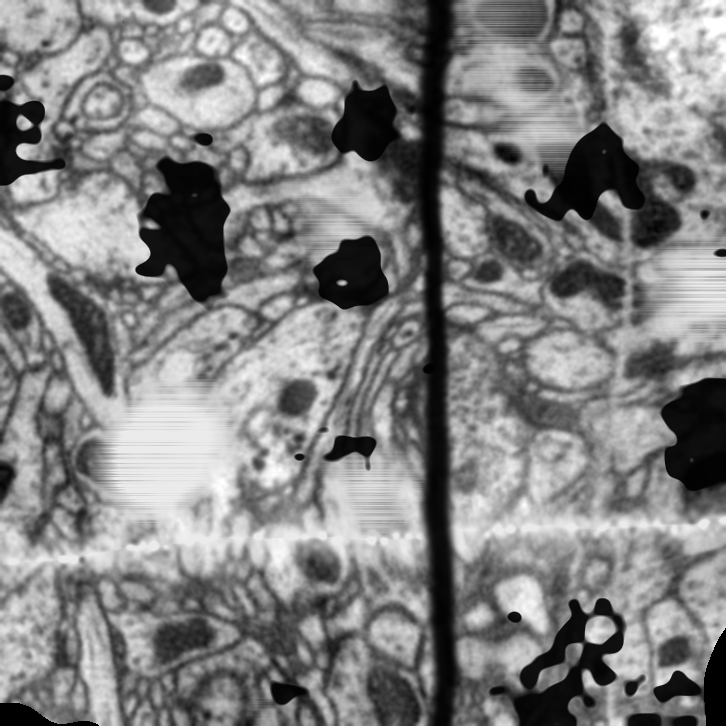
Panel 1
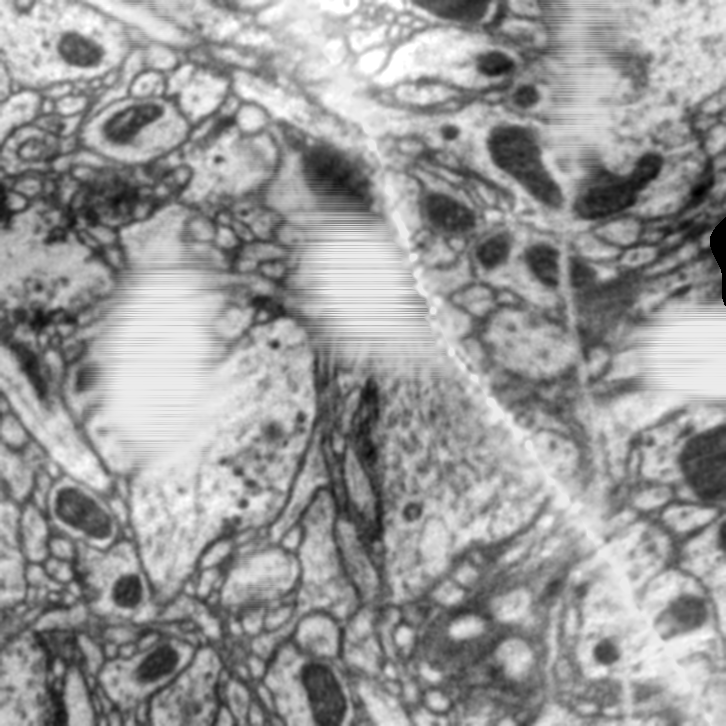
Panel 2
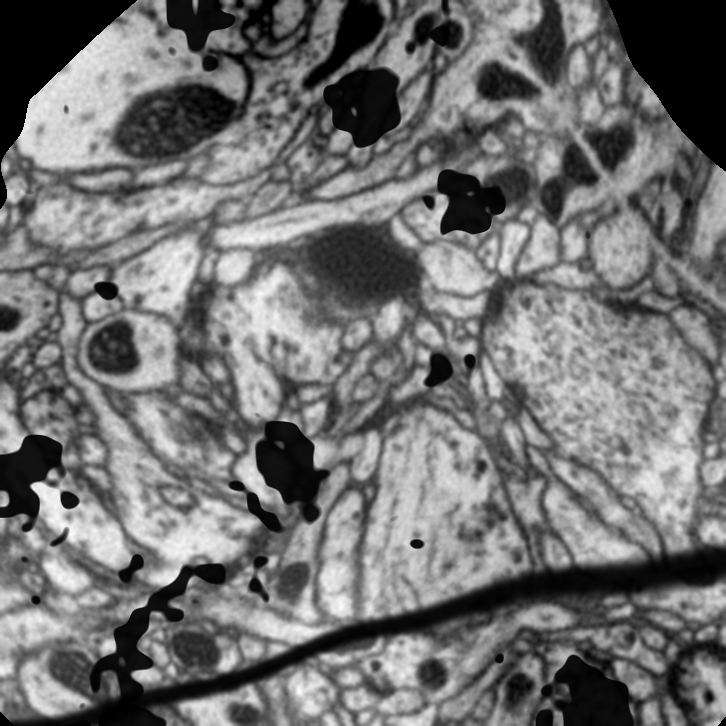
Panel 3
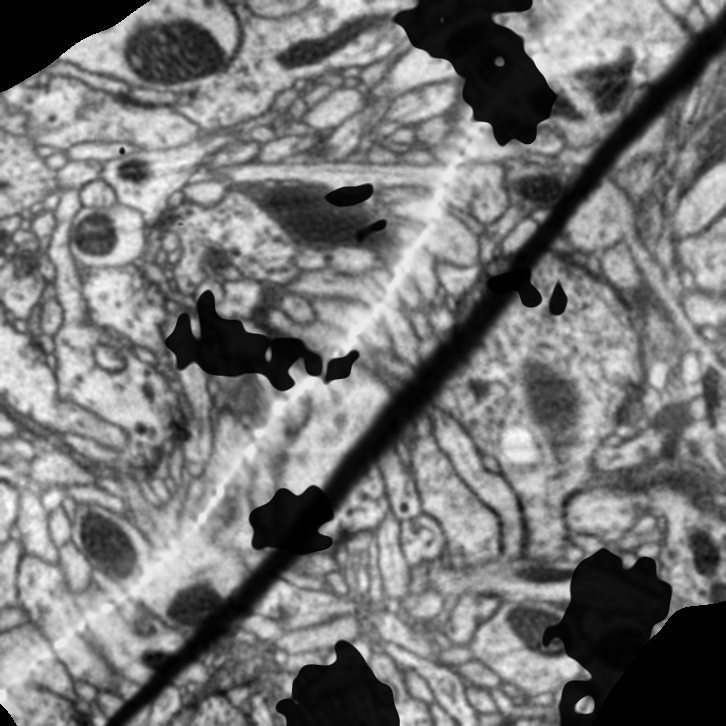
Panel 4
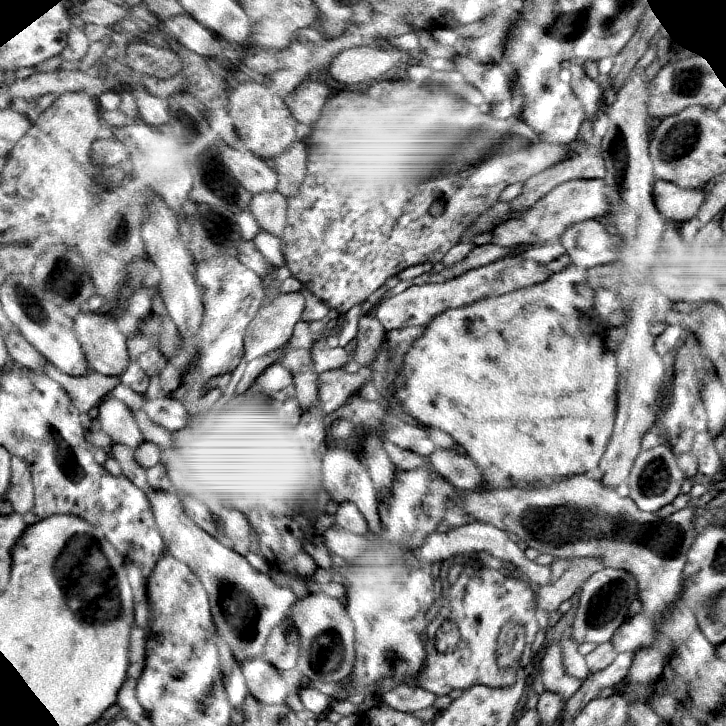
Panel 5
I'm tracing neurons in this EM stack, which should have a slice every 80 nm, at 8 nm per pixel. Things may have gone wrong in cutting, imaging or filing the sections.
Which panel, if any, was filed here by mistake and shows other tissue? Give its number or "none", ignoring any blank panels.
none

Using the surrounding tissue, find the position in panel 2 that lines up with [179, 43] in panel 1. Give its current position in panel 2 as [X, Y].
[114, 90]

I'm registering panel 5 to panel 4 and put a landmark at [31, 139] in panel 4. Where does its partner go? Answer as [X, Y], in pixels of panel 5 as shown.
[219, 723]

